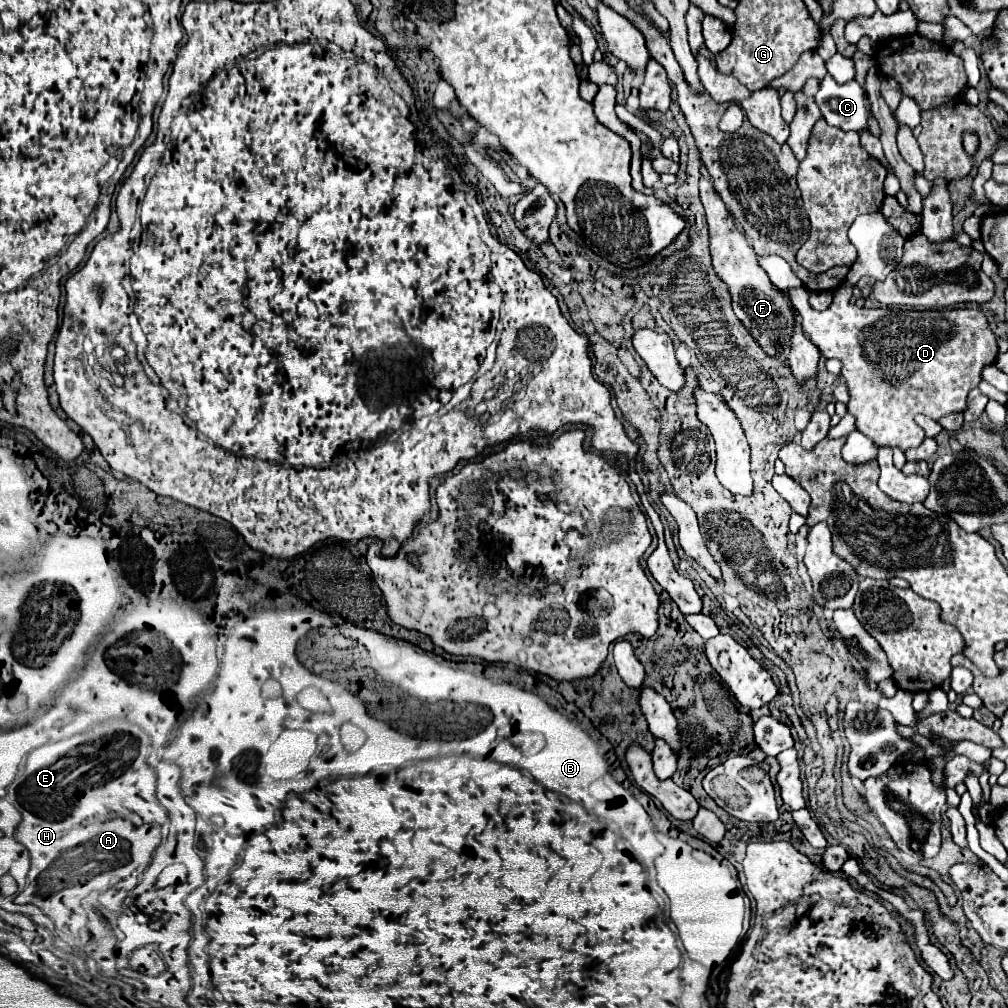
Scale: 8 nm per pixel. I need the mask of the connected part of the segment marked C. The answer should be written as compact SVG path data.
M830 74L822 80L816 94L816 102L824 120L844 132L868 130L868 118L872 116L866 90L856 82L838 84Z

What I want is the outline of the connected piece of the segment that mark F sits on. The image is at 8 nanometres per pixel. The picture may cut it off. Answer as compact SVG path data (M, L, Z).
M706 176L700 178L700 198L706 210L708 228L710 228L712 266L714 266L714 272L722 278L722 282L728 286L728 292L732 298L732 310L736 318L744 324L744 328L750 332L750 336L760 344L760 348L768 356L788 358L788 338L792 338L792 322L796 318L788 292L778 290L770 282L768 274L758 266L758 256L754 248L746 242L746 236L738 230L722 198L716 194L712 182Z

